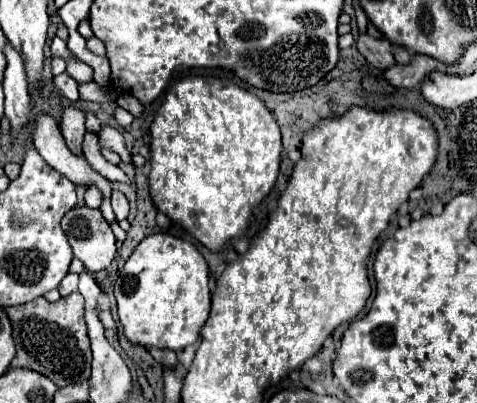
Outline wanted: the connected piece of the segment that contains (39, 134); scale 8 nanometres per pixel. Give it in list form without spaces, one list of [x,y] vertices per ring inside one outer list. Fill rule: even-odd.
[[[40,114],[38,120],[36,120],[36,130],[34,130],[34,146],[36,150],[42,154],[42,158],[46,162],[52,164],[52,168],[56,168],[58,172],[66,174],[74,184],[94,184],[102,190],[104,194],[104,202],[100,206],[104,218],[108,222],[114,222],[114,212],[110,208],[110,182],[100,176],[98,172],[94,172],[86,158],[84,156],[76,156],[68,150],[62,134],[60,134],[60,128],[56,124],[56,120],[48,114]]]

